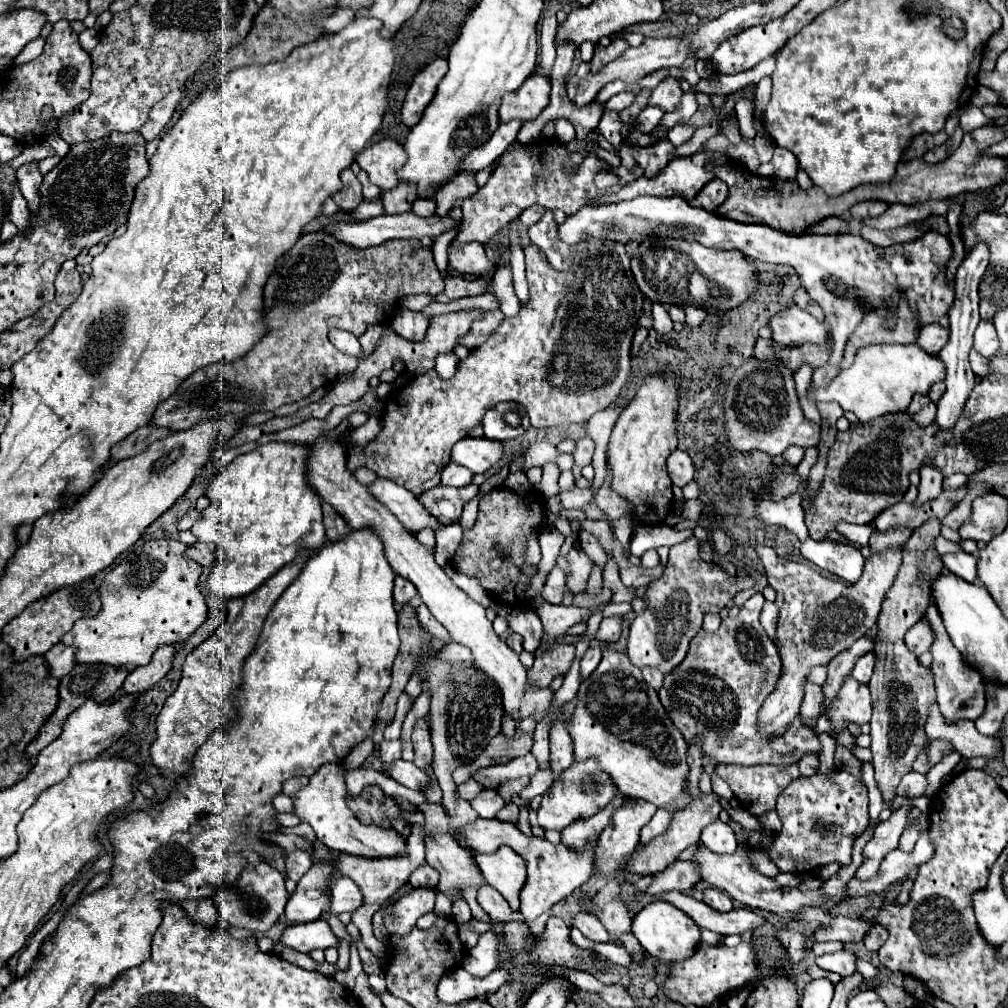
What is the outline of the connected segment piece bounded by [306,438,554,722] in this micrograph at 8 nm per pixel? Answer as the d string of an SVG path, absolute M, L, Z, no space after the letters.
M318 438L310 446L310 456L306 462L306 480L312 486L312 490L320 496L320 500L328 502L348 522L352 530L374 528L380 534L392 570L416 586L424 604L428 606L432 616L450 632L452 640L468 646L472 650L476 666L498 684L502 692L504 712L510 714L516 722L528 716L534 716L536 722L542 722L544 716L548 714L554 692L550 688L538 688L528 682L528 670L520 662L520 656L492 630L492 622L486 618L484 606L480 606L464 590L460 590L434 562L434 556L428 554L428 550L406 532L404 524L388 508L384 508L384 504L380 504L366 490L366 486L356 482L352 472L346 470L346 452L338 442Z

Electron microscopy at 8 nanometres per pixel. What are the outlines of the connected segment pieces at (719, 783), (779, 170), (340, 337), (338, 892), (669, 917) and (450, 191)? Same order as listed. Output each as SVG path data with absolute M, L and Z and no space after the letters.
M712 773L711 775L711 784L713 791L727 801L730 801L734 797L734 794L730 790L728 784L726 784L726 782L724 782L724 780L715 773Z
M776 148L774 150L774 158L772 158L772 164L774 164L774 174L782 180L794 180L796 178L796 172L798 172L798 160L796 156L786 150L786 148Z
M330 330L330 342L342 352L342 354L348 354L352 358L362 358L362 346L358 342L358 338L350 332L342 332L342 330Z
M338 876L332 884L332 912L342 914L342 912L354 912L362 904L362 894L358 886L346 878Z
M654 900L648 906L644 906L644 910L640 910L634 916L632 934L638 938L638 942L648 954L656 956L664 964L686 960L690 954L694 954L700 942L700 928L696 926L696 922L688 918L688 914L682 914L682 910L678 910L674 904L666 900Z
M460 172L456 176L456 180L448 182L442 190L436 192L436 196L434 196L436 206L438 206L436 214L446 216L454 206L462 206L462 202L476 192L478 192L476 172Z

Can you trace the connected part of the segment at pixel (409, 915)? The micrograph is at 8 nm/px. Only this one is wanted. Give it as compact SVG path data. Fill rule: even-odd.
M414 888L410 894L396 900L394 910L390 910L384 918L388 934L390 936L408 934L422 914L434 910L434 902L436 902L434 888Z

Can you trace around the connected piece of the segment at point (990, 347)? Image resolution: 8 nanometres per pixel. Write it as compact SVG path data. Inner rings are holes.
M980 322L974 334L974 350L978 354L982 354L984 358L992 358L998 350L998 336L992 324L988 322Z

